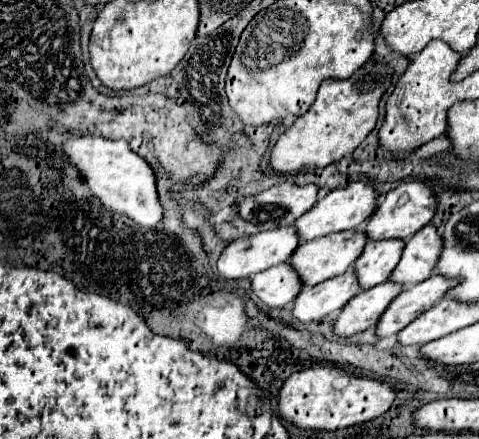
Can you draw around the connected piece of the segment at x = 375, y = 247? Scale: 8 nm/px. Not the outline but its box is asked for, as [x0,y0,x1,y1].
[354,239,406,289]

